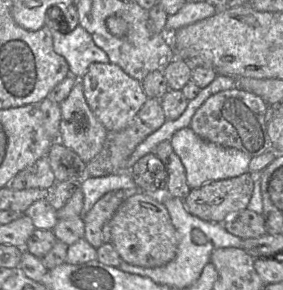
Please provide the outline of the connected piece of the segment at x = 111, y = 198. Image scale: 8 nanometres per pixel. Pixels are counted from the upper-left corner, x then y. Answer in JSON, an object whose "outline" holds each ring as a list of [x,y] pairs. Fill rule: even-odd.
{"outline":[[[114,190],[103,195],[94,206],[82,216],[85,235],[84,238],[95,249],[104,242],[102,238],[102,227],[106,221],[110,221],[121,203],[130,196],[126,190]]]}

